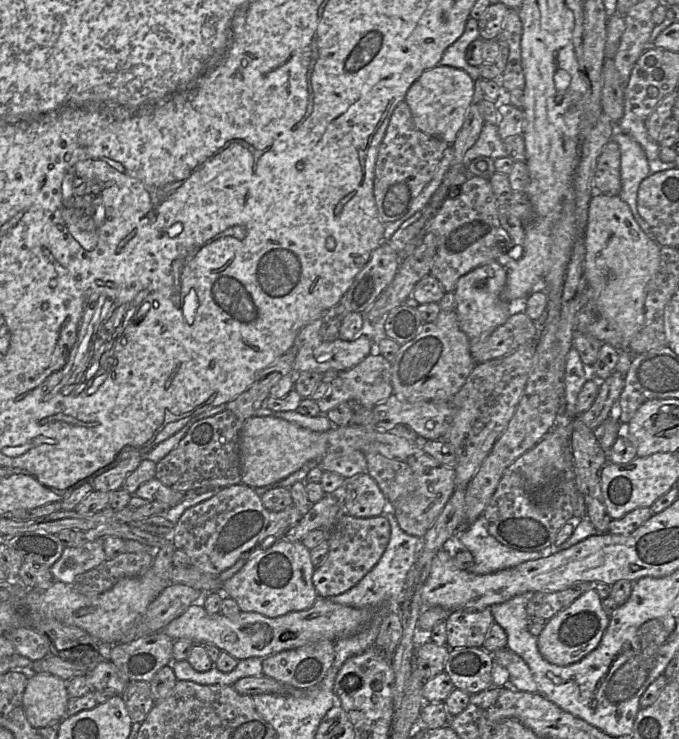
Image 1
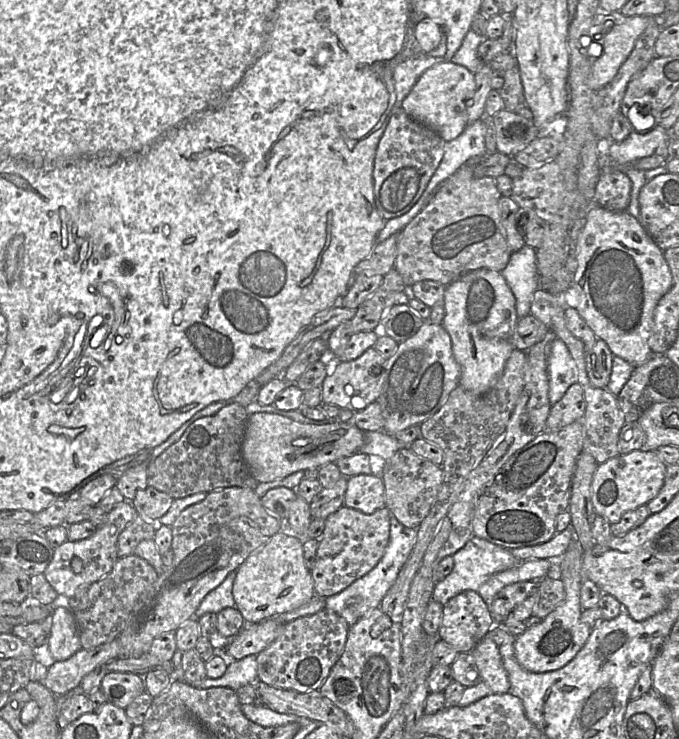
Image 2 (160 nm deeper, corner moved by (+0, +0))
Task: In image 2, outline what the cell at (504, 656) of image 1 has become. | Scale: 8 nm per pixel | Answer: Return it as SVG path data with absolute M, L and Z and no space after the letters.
M487 634L471 651L480 679L485 682L491 690L491 694L504 694L510 689L510 681L506 669L504 668L499 646Z

